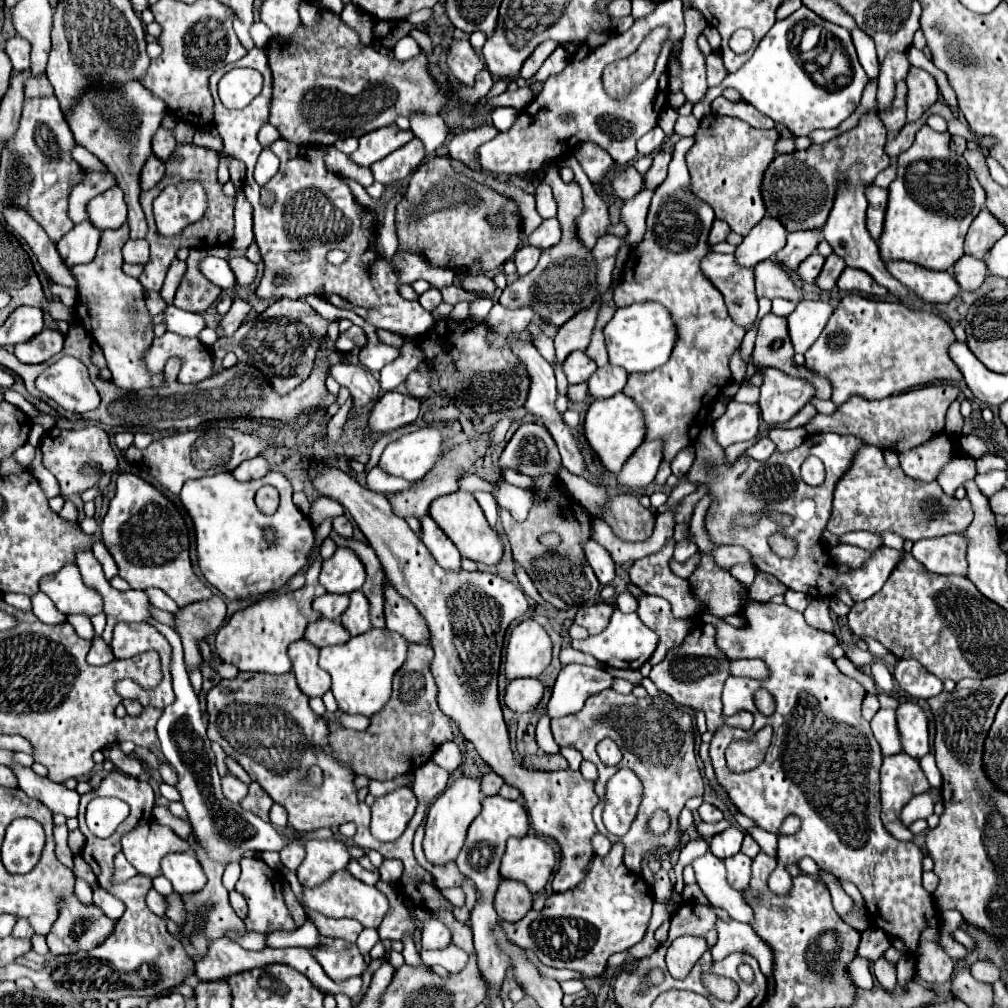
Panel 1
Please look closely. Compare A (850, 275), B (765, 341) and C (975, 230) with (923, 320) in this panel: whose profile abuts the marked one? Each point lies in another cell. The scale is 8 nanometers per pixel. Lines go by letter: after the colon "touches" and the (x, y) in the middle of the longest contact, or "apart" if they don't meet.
A: touches (865, 295)
B: touches (823, 377)
C: apart

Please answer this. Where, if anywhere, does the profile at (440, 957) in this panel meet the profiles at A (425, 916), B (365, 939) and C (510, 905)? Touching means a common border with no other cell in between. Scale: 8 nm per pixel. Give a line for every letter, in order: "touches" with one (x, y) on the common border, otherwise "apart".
A: touches (437, 949)
B: apart
C: apart

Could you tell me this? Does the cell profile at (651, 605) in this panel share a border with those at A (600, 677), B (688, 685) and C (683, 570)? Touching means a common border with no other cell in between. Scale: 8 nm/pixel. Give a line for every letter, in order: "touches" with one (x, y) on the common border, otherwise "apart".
A: apart
B: touches (676, 646)
C: apart

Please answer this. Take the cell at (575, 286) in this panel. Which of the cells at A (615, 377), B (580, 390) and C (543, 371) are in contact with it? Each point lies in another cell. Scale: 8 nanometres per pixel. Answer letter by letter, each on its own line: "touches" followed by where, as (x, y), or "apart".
A: apart
B: apart
C: apart

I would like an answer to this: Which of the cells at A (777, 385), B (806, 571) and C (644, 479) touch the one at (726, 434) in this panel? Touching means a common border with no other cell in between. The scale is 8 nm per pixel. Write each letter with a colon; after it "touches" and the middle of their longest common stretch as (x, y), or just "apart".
A: touches (760, 410)
B: touches (715, 436)
C: apart

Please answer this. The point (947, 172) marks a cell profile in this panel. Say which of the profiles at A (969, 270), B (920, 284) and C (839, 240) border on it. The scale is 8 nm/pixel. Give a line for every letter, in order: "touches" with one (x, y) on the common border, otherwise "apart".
A: touches (956, 261)
B: touches (918, 265)
C: touches (879, 252)

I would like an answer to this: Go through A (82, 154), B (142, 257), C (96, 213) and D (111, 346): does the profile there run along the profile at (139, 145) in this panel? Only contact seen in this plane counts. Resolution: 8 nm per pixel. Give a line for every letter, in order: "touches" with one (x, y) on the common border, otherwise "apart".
A: touches (94, 154)
B: touches (136, 239)
C: touches (124, 200)
D: touches (128, 230)

